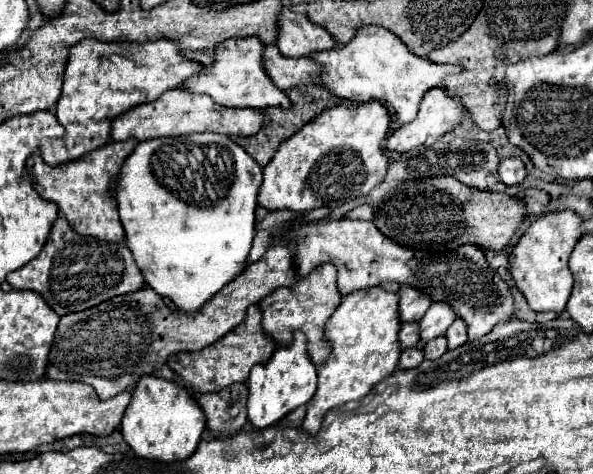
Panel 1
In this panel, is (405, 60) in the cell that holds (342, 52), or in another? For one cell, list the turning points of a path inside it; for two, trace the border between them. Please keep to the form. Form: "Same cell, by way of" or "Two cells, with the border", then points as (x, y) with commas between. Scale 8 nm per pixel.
Same cell, by way of (372, 47)

